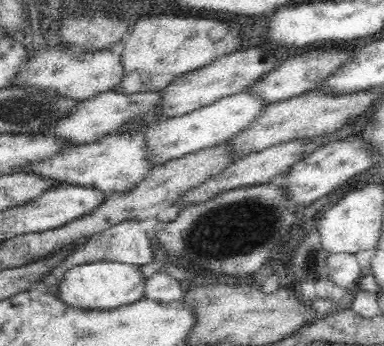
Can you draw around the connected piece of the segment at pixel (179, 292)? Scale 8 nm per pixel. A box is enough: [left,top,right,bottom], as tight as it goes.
[143,271,185,305]

